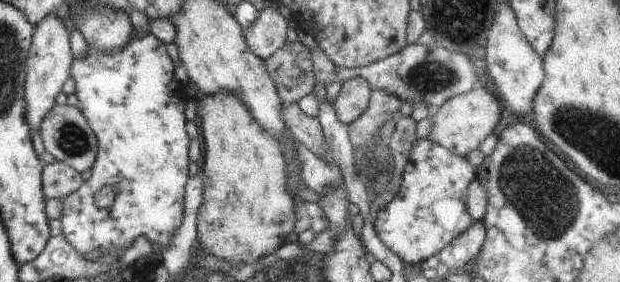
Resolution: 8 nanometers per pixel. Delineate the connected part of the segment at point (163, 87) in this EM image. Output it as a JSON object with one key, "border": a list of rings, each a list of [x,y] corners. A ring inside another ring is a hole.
{"border":[[[134,30],[134,32],[129,36],[129,41],[121,46],[121,49],[112,49],[109,51],[99,51],[93,46],[88,44],[84,56],[80,58],[75,58],[73,56],[70,65],[70,77],[74,77],[74,94],[78,99],[77,106],[80,112],[84,113],[87,118],[90,128],[94,131],[97,138],[97,157],[95,158],[94,164],[92,165],[92,175],[88,180],[84,181],[84,184],[80,188],[69,194],[63,202],[62,211],[62,236],[74,247],[83,257],[87,252],[96,250],[96,248],[102,248],[109,252],[109,258],[117,259],[118,254],[122,252],[122,248],[125,246],[130,247],[132,243],[138,238],[138,236],[146,236],[148,240],[153,244],[160,244],[162,250],[154,250],[154,253],[161,253],[170,242],[171,232],[174,232],[176,228],[182,224],[183,216],[182,212],[184,210],[184,195],[185,186],[188,180],[188,146],[190,144],[190,139],[186,133],[186,120],[184,117],[184,108],[187,102],[187,84],[176,80],[173,75],[173,62],[170,55],[167,53],[166,45],[160,42],[152,33],[141,33],[140,31]],[[108,185],[115,191],[115,197],[113,203],[106,208],[100,208],[93,197],[92,191],[95,188],[102,188]]]}

